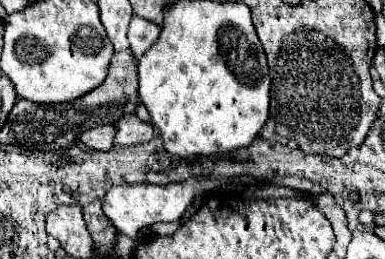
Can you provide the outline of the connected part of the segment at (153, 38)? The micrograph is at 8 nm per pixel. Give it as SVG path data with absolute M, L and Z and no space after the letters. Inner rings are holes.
M133 16L131 24L129 24L129 42L131 42L131 50L135 54L135 58L141 58L159 38L161 34L161 26L157 26L155 22L149 22L145 18Z

